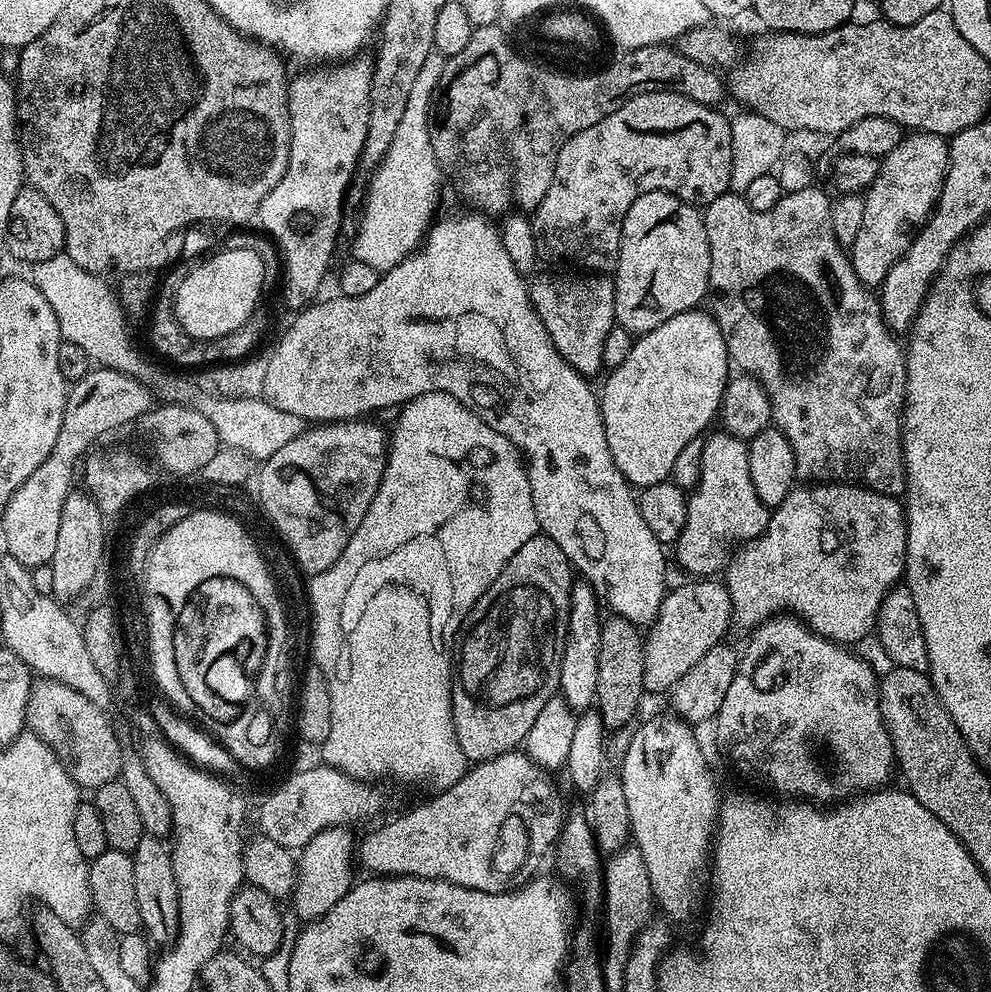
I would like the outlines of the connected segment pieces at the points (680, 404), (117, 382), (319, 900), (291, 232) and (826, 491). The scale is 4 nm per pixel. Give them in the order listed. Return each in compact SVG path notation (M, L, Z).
M700 311L674 314L674 318L662 322L662 326L643 333L633 343L626 362L611 369L604 380L604 389L599 389L606 446L610 446L610 454L620 473L637 489L669 479L673 475L672 467L679 462L680 455L709 431L708 423L717 419L720 405L724 402L724 387L730 379L726 342L711 311Z
M96 366L93 369L93 372L86 373L68 389L62 430L58 430L58 442L50 458L46 458L38 470L28 473L22 486L12 490L10 502L2 514L7 555L14 557L29 570L51 562L54 546L57 545L62 506L74 488L72 475L75 472L77 475L78 465L93 447L92 440L114 431L119 424L139 421L141 416L151 412L154 407L152 391L140 380L113 368Z
M348 826L327 828L314 834L314 838L310 838L308 845L299 849L296 861L296 885L292 891L290 903L300 922L311 922L330 914L330 910L334 910L334 906L338 906L342 898L348 895L354 883L352 864L354 868L354 857L358 852L358 840L357 837L352 837L352 832L353 829Z
M360 54L349 59L343 66L332 66L329 72L304 72L301 76L293 75L288 85L288 105L290 106L290 162L286 166L286 174L282 174L282 182L262 198L262 206L258 213L258 221L265 233L274 241L282 257L282 285L284 284L284 300L295 310L303 310L321 295L320 287L324 284L324 275L328 272L328 263L332 260L332 251L336 248L336 235L340 232L340 215L344 212L344 195L348 192L348 183L352 175L358 172L360 155L366 142L366 126L370 126L370 90L372 89L373 61L367 55Z
M820 482L815 486L796 486L782 503L769 515L766 530L758 539L747 541L743 546L737 547L731 553L732 561L722 575L723 583L728 585L730 602L732 603L732 619L737 625L755 630L759 624L771 616L791 610L799 619L803 620L813 632L825 636L835 644L856 646L860 640L873 635L876 627L876 615L880 604L884 601L887 592L901 583L904 575L904 555L906 554L906 518L904 517L904 504L895 496L878 494L869 488L862 488L859 484L834 484Z

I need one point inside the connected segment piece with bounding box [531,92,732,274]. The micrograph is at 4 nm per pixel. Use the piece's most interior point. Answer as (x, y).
(659, 141)

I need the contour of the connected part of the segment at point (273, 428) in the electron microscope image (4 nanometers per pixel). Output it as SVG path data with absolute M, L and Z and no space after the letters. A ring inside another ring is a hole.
M219 396L215 406L207 413L221 445L240 450L260 462L282 450L283 446L300 437L308 428L308 422L300 415L289 414L279 405L259 398Z

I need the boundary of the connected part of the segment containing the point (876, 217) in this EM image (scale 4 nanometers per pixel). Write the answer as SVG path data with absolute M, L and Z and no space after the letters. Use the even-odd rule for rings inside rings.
M912 132L881 159L879 174L865 189L865 213L849 255L854 272L865 287L876 288L884 283L894 262L909 248L913 236L931 215L948 172L948 145L943 136Z

